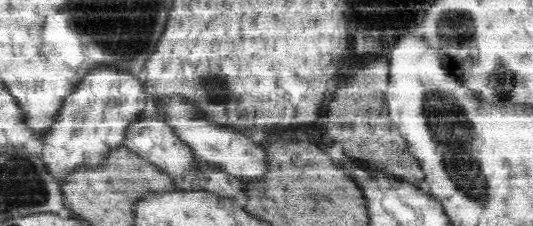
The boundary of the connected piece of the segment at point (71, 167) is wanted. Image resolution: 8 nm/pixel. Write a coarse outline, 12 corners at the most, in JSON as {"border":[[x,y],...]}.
{"border":[[110,67],[68,97],[43,159],[64,183],[104,166],[144,88]]}

